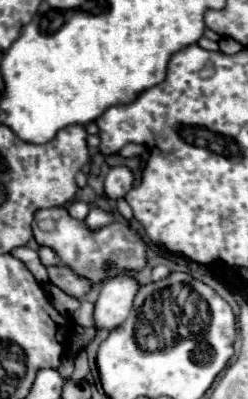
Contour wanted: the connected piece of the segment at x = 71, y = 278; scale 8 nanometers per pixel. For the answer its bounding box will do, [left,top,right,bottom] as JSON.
[47,266,91,298]

